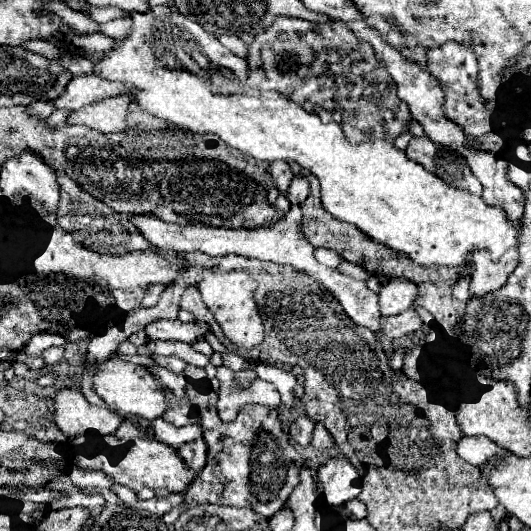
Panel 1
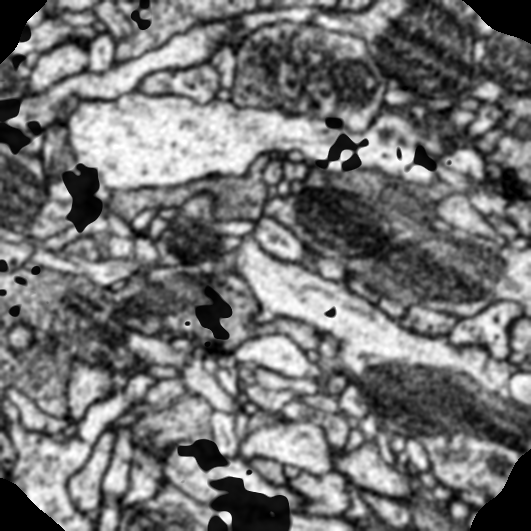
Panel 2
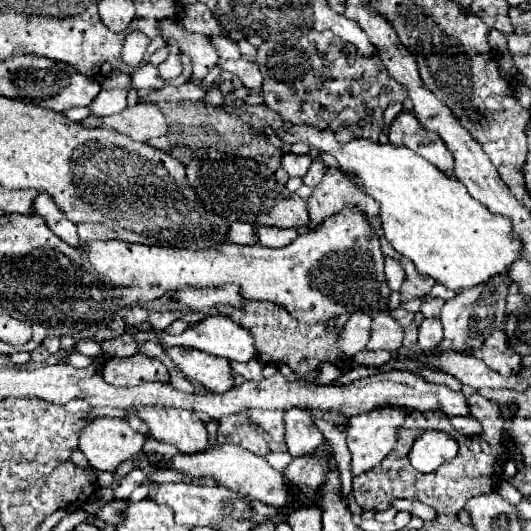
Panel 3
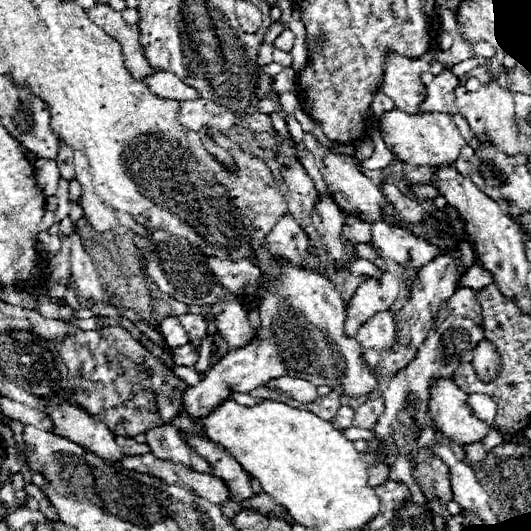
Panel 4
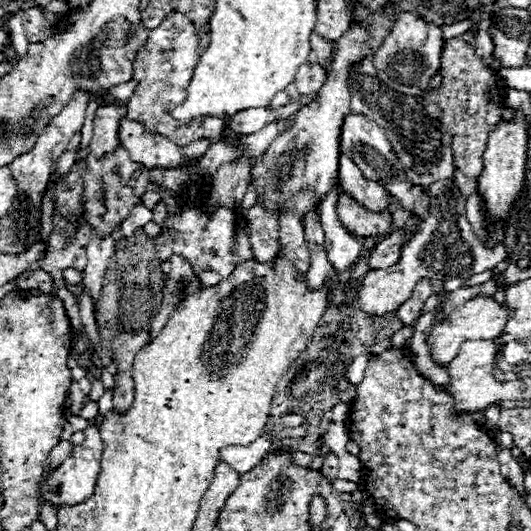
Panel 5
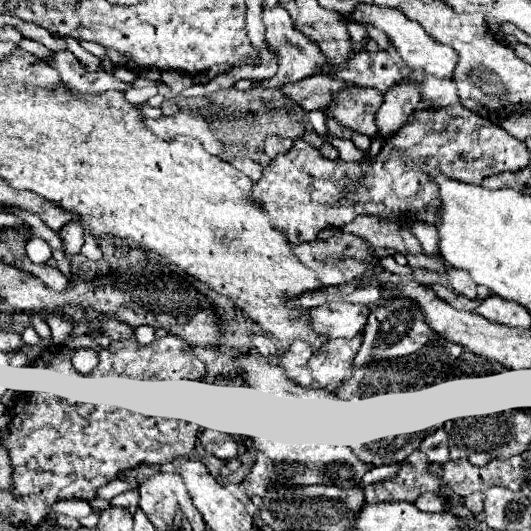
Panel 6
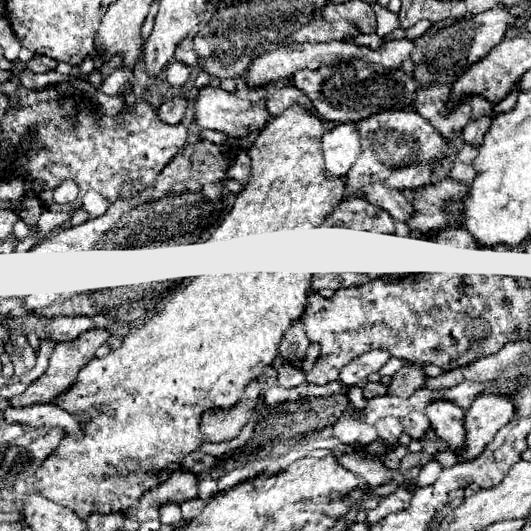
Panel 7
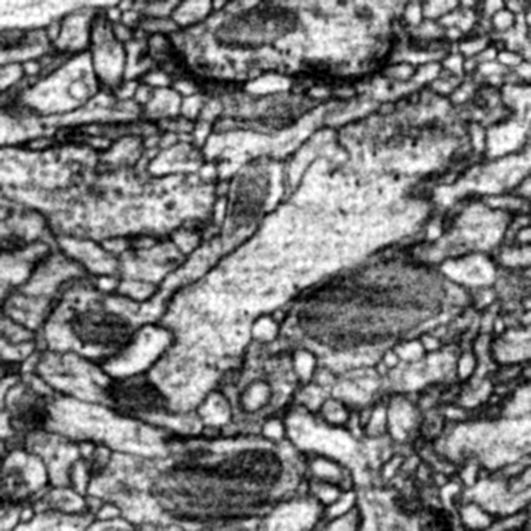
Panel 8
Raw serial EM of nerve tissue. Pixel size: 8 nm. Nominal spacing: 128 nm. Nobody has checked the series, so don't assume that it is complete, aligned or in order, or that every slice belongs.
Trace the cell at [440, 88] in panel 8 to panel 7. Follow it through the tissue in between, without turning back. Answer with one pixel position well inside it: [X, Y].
[98, 525]

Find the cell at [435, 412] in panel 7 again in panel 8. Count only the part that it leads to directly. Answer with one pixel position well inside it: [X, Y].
[108, 55]

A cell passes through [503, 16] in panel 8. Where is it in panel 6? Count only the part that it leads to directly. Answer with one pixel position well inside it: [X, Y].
[7, 33]

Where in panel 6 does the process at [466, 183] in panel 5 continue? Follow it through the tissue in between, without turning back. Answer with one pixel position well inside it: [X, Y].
[377, 474]

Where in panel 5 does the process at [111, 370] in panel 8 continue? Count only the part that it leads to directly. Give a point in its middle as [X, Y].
[343, 249]

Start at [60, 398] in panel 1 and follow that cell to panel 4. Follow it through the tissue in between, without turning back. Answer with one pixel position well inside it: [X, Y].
[401, 80]

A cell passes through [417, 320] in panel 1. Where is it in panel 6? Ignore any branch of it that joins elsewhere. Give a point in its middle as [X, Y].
[330, 369]

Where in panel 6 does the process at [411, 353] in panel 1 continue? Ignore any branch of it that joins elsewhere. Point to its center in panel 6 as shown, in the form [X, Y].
[460, 281]

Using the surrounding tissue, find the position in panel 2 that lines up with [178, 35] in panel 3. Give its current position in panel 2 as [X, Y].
[459, 115]

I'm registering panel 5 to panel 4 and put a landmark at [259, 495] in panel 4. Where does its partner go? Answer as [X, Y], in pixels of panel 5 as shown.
[194, 48]

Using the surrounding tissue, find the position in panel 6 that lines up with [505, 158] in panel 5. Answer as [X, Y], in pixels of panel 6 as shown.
[377, 522]

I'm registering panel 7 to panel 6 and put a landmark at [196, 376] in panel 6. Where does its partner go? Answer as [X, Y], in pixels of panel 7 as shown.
[167, 137]

